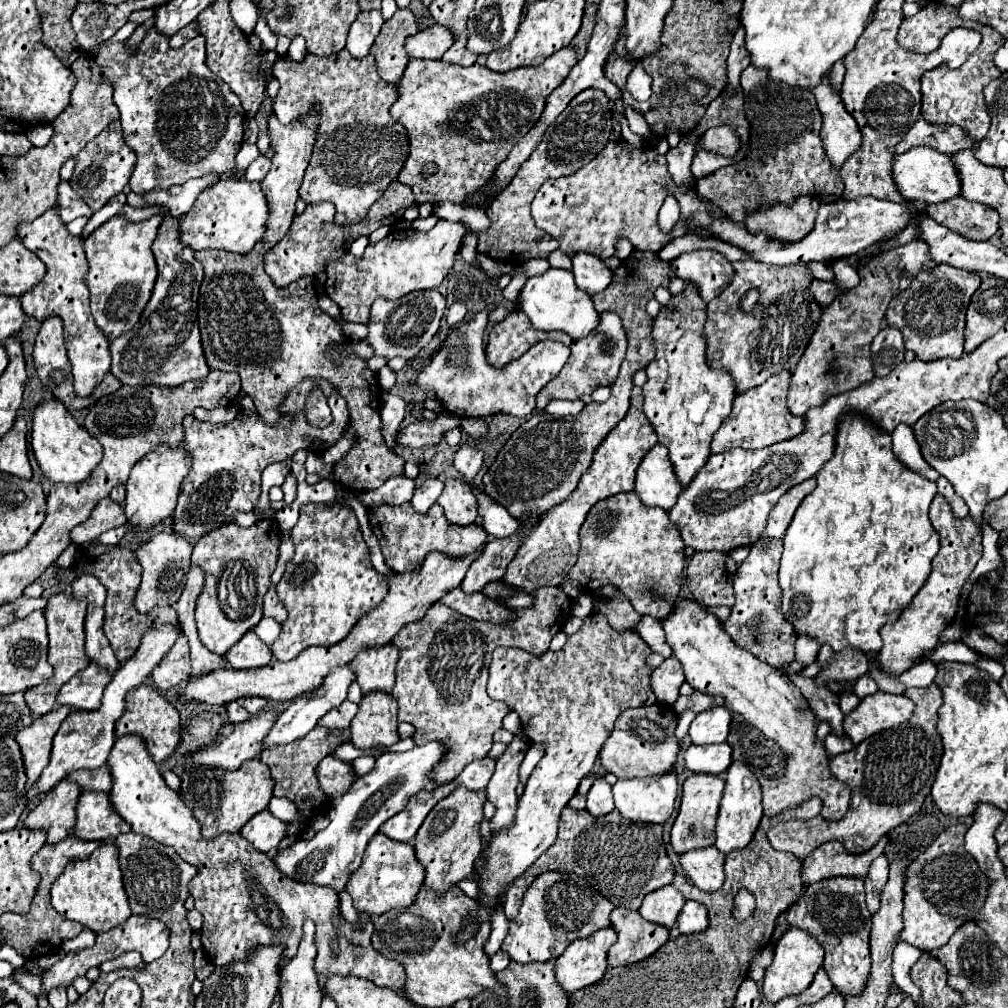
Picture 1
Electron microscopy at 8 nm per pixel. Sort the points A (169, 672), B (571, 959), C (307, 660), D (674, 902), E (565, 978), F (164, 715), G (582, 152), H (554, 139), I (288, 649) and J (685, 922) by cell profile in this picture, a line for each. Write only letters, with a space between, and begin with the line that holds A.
A
B E
C
D
F
G H
I
J

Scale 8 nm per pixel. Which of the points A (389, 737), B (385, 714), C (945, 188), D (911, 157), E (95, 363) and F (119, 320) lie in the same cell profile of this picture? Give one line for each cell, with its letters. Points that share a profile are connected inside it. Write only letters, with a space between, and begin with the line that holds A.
A B
C D
E
F

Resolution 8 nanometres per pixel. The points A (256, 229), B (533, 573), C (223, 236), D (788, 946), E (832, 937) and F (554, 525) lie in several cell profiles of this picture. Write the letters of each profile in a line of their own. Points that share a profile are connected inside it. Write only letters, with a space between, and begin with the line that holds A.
A C
B F
D
E

